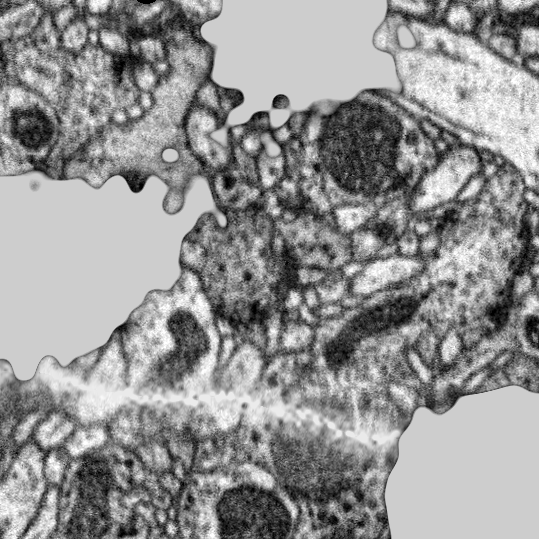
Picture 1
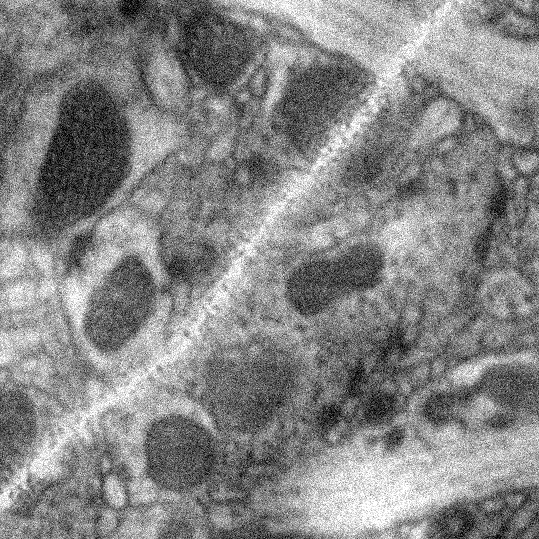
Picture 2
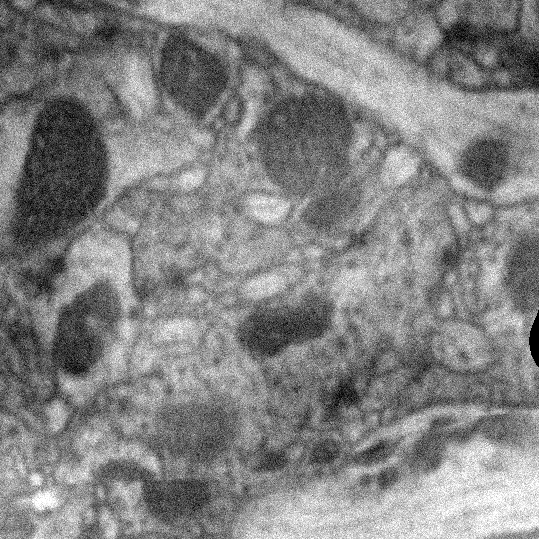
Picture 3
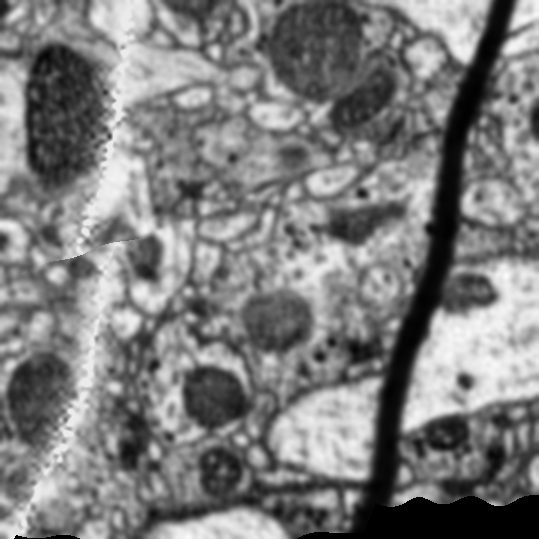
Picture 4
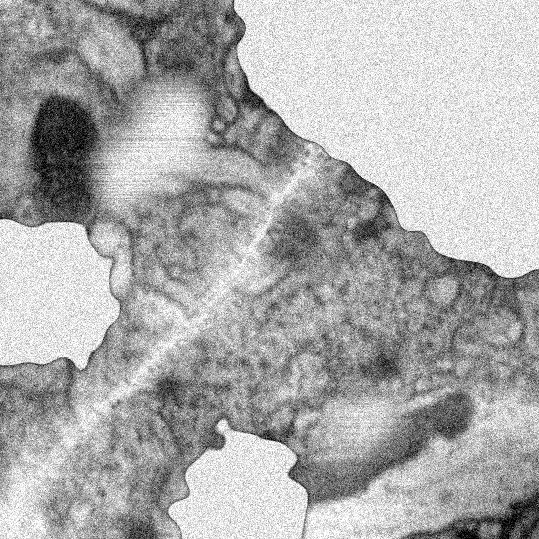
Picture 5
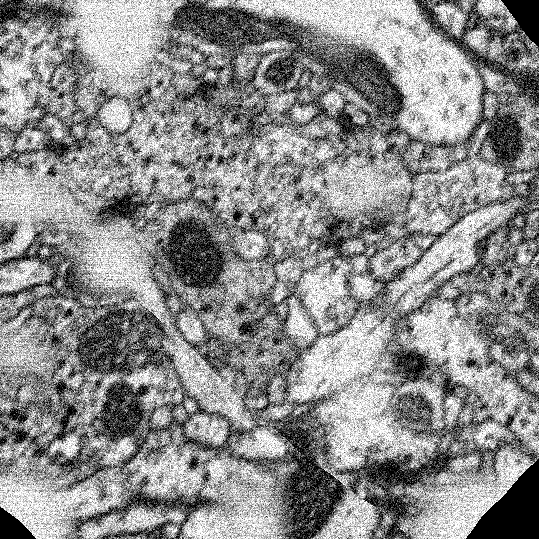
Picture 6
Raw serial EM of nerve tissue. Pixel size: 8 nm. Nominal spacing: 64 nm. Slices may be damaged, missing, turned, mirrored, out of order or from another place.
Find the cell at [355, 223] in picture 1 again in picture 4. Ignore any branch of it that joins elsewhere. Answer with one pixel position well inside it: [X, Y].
[279, 117]

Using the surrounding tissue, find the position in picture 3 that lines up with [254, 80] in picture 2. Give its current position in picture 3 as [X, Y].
[229, 107]

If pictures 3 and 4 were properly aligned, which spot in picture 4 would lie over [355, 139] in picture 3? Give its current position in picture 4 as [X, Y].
[365, 39]

